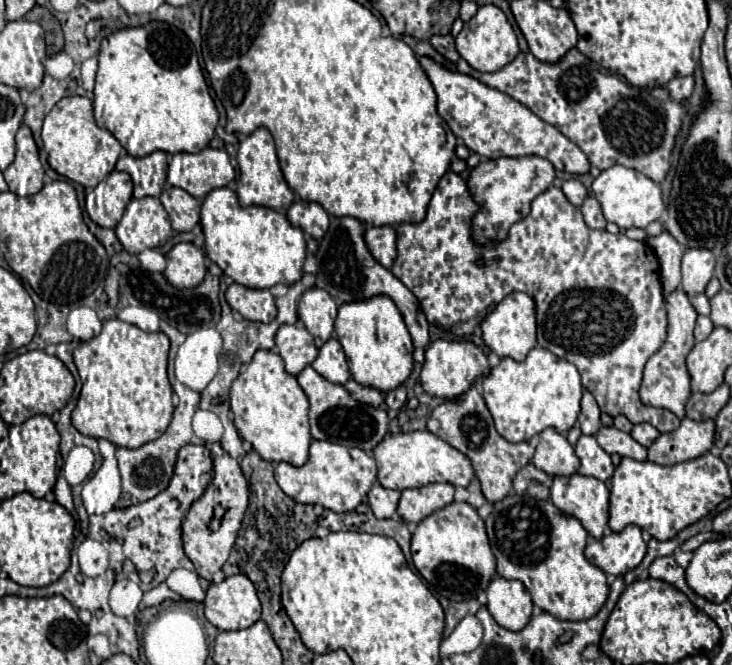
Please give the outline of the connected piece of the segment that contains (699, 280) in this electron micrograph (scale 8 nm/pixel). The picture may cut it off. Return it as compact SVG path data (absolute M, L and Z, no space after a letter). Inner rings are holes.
M686 250L682 256L682 290L688 296L704 294L710 278L714 276L716 258L710 250Z

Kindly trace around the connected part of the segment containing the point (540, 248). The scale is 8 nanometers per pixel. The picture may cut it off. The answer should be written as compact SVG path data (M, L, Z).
M448 170L442 180L438 182L438 188L430 200L430 206L428 206L428 214L424 218L424 222L420 224L398 224L394 230L396 230L396 248L398 248L398 256L396 256L396 262L394 266L390 268L392 274L404 282L406 288L410 288L414 292L414 296L418 298L420 302L420 308L424 310L426 318L430 324L436 324L444 330L448 330L452 336L456 338L462 338L462 336L472 336L474 330L480 326L482 318L480 314L488 314L492 308L496 308L508 294L512 292L526 292L528 296L534 298L536 302L536 318L538 318L538 346L550 350L552 354L556 354L558 358L564 358L568 362L572 362L580 376L582 376L582 386L596 398L600 410L604 414L608 414L610 418L616 418L616 416L626 416L632 424L642 424L642 422L648 422L652 424L658 432L672 432L680 426L680 418L676 414L672 414L670 410L664 410L664 408L654 408L654 406L644 406L642 400L640 400L640 384L642 384L642 372L644 372L644 364L646 360L664 344L664 338L666 338L666 326L668 326L668 318L666 318L666 306L664 306L664 294L662 294L662 284L660 284L660 274L658 274L658 258L654 254L654 250L646 244L646 242L638 242L638 240L630 240L626 234L618 232L618 234L610 234L608 230L592 230L584 224L582 220L582 214L580 214L580 208L574 206L560 188L554 188L550 186L546 192L542 192L530 206L530 214L522 220L518 220L516 224L512 224L506 240L488 240L484 244L478 244L474 240L474 230L472 230L472 218L480 212L480 204L474 200L468 184L466 184L466 178L462 178L460 174Z

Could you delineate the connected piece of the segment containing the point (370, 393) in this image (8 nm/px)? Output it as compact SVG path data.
M348 380L348 382L344 384L344 388L348 390L348 394L350 394L352 398L356 398L356 400L362 402L362 404L368 404L368 406L374 406L374 408L378 408L378 406L384 404L384 394L382 394L382 392L372 390L372 388L366 388L366 386L360 386L360 384L356 384L354 380Z

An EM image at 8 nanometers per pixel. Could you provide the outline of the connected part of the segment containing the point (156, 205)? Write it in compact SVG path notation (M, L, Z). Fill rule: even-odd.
M132 198L116 226L116 236L130 254L166 244L172 232L170 218L158 198Z

